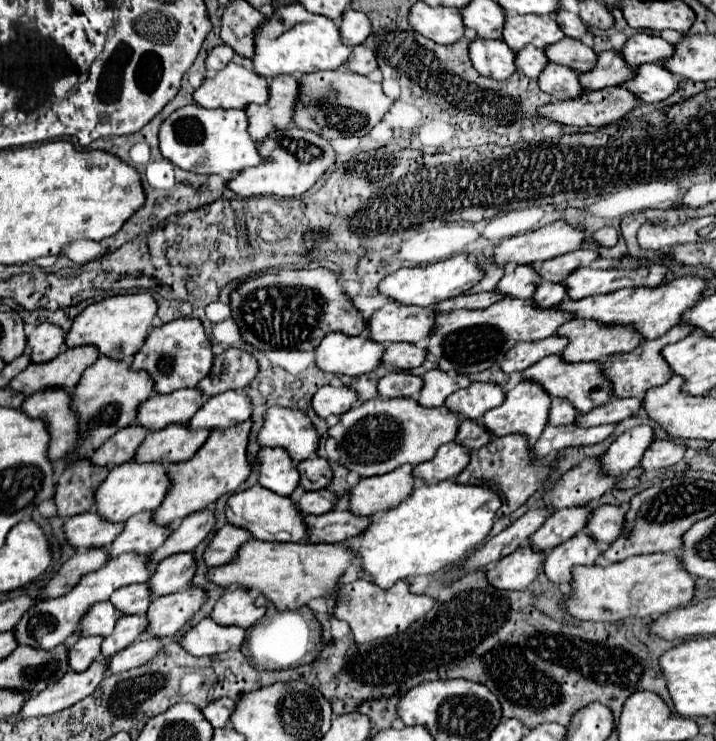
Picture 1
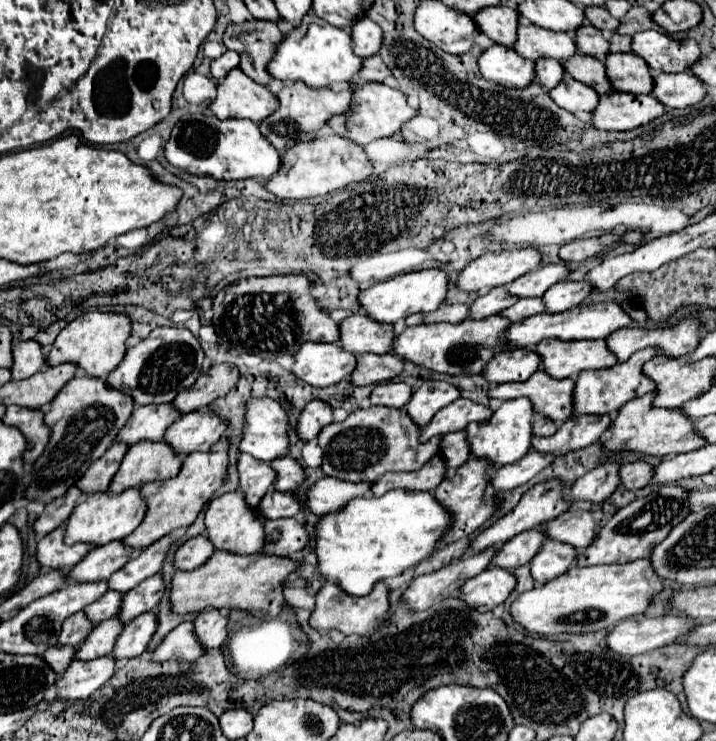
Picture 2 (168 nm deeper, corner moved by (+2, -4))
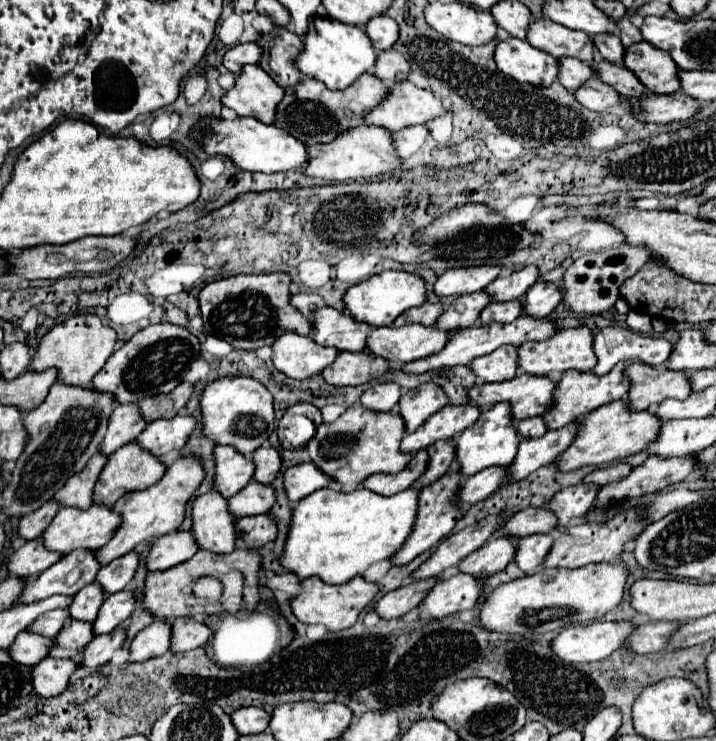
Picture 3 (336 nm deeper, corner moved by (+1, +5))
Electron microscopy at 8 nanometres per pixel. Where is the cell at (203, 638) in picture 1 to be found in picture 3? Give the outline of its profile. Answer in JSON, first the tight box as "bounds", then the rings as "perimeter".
{"bounds":[129,620,173,662],"perimeter":[[[155,620],[135,636],[129,648],[131,652],[129,662],[145,662],[149,658],[169,652],[171,638],[173,638],[173,626],[167,620]]]}

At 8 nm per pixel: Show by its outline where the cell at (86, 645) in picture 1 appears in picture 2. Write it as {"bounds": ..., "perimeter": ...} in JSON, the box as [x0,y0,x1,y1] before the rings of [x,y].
{"bounds":[42,645,76,673],"perimeter":[[[54,645],[50,649],[46,649],[42,653],[42,659],[46,659],[46,663],[50,665],[50,669],[54,673],[64,673],[64,669],[70,665],[70,661],[74,659],[76,649],[68,647],[68,645]]]}

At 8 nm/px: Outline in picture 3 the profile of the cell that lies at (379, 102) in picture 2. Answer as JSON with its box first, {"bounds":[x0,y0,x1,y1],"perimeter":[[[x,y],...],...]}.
{"bounds":[365,80,445,132],"perimeter":[[[409,80],[395,82],[385,98],[365,114],[365,124],[381,126],[389,132],[397,132],[411,124],[425,124],[435,116],[443,116],[445,108],[431,92],[417,88]]]}

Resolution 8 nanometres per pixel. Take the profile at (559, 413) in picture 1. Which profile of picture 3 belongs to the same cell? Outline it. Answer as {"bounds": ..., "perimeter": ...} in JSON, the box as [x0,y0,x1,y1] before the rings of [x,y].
{"bounds":[517,416,547,438],"perimeter":[[[535,416],[535,418],[527,418],[527,420],[519,420],[517,430],[519,430],[519,434],[523,434],[523,438],[529,438],[529,436],[545,434],[547,426],[541,416]]]}

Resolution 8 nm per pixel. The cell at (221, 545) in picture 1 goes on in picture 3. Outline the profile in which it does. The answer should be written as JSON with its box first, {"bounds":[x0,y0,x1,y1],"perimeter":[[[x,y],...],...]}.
{"bounds":[147,530,199,572],"perimeter":[[[191,530],[169,532],[169,534],[157,538],[155,544],[151,546],[151,552],[147,556],[147,568],[151,572],[155,572],[155,570],[165,570],[165,568],[177,566],[183,560],[189,560],[191,556],[195,556],[197,550],[199,550],[199,546],[197,546]]]}

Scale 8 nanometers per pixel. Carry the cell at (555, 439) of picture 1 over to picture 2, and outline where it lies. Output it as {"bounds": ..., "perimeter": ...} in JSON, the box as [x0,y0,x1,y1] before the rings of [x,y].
{"bounds":[490,451,554,491],"perimeter":[[[528,451],[518,463],[510,463],[506,467],[500,467],[490,485],[496,491],[512,491],[524,483],[528,483],[534,475],[538,475],[544,467],[548,467],[552,463],[554,457],[550,455],[538,455],[536,451]]]}

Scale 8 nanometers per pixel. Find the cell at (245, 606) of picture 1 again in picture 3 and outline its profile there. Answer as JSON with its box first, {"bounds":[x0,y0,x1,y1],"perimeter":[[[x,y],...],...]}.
{"bounds":[171,616,213,652],"perimeter":[[[191,616],[177,618],[173,622],[173,644],[171,644],[171,650],[173,652],[185,652],[185,650],[193,650],[193,648],[205,646],[211,636],[213,636],[213,630],[203,620],[195,620]]]}

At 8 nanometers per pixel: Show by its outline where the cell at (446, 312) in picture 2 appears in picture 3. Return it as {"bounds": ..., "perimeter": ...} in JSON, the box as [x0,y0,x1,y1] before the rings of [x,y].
{"bounds":[405,302,443,324],"perimeter":[[[425,302],[423,306],[417,306],[417,308],[411,308],[405,312],[405,320],[407,322],[419,322],[419,324],[435,324],[437,318],[441,316],[443,312],[443,304],[431,304],[431,302]]]}

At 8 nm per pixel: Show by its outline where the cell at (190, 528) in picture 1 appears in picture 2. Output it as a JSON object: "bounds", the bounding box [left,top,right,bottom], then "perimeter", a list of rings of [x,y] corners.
{"bounds":[108,537,172,593],"perimeter":[[[162,537],[160,541],[152,543],[150,547],[142,549],[138,555],[134,555],[122,569],[118,569],[110,581],[108,587],[118,593],[126,593],[140,585],[144,579],[156,575],[164,563],[166,551],[172,547],[170,537]]]}

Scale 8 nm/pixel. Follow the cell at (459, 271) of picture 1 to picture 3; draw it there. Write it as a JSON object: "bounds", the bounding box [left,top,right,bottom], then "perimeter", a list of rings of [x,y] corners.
{"bounds":[345,270,427,326],"perimeter":[[[383,270],[371,276],[369,280],[351,286],[345,294],[345,306],[353,314],[353,318],[359,322],[367,322],[371,326],[391,326],[401,312],[413,306],[421,306],[425,300],[427,300],[425,280],[419,274],[405,270]]]}

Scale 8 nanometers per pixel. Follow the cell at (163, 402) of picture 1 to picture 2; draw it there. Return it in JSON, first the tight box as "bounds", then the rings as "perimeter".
{"bounds":[118,403,178,445],"perimeter":[[[172,403],[166,405],[142,405],[136,407],[128,419],[128,423],[118,433],[120,443],[134,445],[140,441],[162,441],[164,431],[174,419],[178,419],[178,411]]]}

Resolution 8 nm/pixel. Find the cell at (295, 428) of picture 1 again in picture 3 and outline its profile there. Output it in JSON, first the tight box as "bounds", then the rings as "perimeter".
{"bounds":[201,376,275,454],"perimeter":[[[235,376],[215,380],[201,396],[201,410],[205,436],[209,436],[215,444],[231,444],[237,450],[243,450],[243,454],[253,454],[253,450],[263,446],[275,430],[273,396],[255,378]]]}

